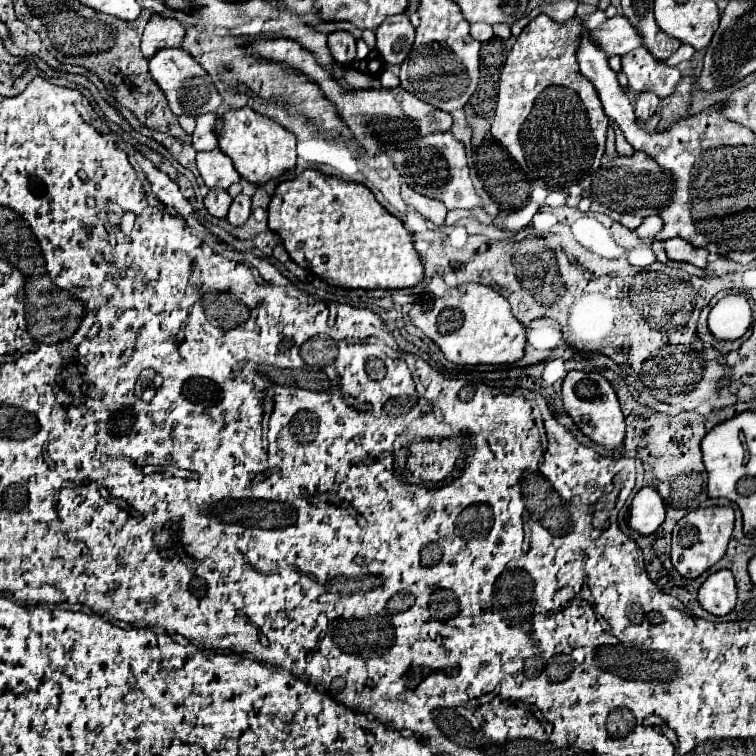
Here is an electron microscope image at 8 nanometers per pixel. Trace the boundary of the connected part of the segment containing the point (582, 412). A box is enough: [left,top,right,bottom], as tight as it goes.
[561,371,625,449]

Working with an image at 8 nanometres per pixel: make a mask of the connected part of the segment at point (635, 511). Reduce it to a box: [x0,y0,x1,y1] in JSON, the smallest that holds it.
[629,487,665,535]

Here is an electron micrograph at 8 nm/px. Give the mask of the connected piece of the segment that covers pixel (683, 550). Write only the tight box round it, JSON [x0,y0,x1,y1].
[671,507,733,579]

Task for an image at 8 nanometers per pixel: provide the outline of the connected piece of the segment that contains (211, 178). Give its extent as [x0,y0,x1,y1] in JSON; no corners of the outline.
[197,149,241,189]

